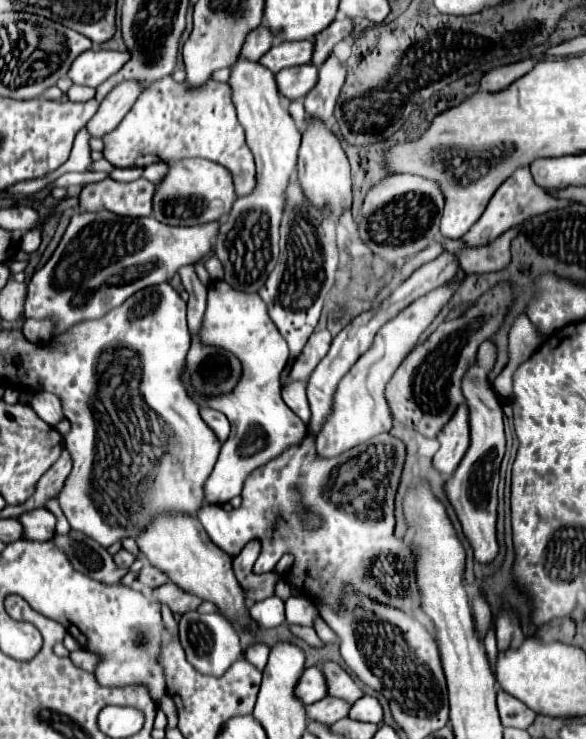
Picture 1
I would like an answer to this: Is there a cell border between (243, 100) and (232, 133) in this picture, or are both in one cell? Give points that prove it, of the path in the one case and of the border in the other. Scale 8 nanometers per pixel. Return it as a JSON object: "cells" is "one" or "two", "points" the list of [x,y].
{"cells":"two","points":[[227,83],[229,89],[231,89],[231,99],[236,107],[239,123],[245,132],[246,142],[254,155],[257,182]]}

